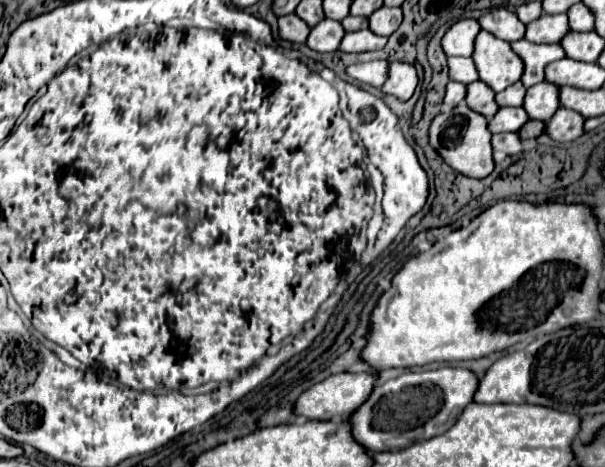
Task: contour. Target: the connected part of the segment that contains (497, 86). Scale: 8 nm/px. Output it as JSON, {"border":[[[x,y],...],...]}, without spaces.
{"border":[[[480,31],[476,37],[472,59],[480,81],[484,81],[494,93],[504,91],[508,85],[520,81],[522,77],[522,59],[506,41],[496,39],[488,31]]]}

